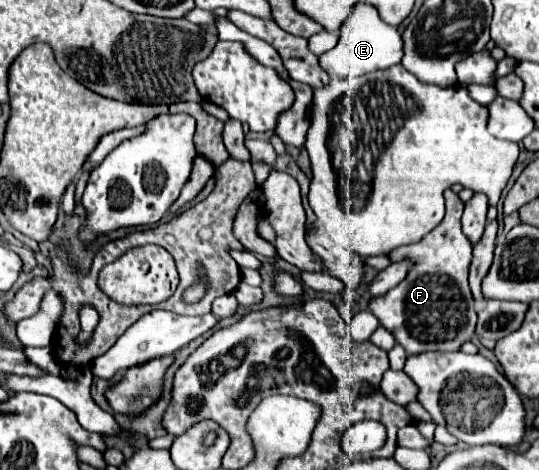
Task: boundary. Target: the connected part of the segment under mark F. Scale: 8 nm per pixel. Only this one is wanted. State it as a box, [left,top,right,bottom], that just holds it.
[369,190,477,354]

